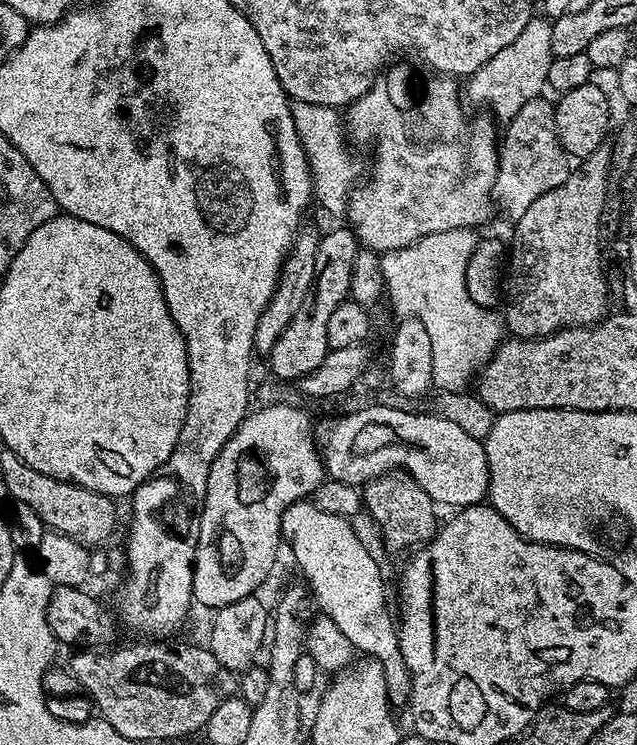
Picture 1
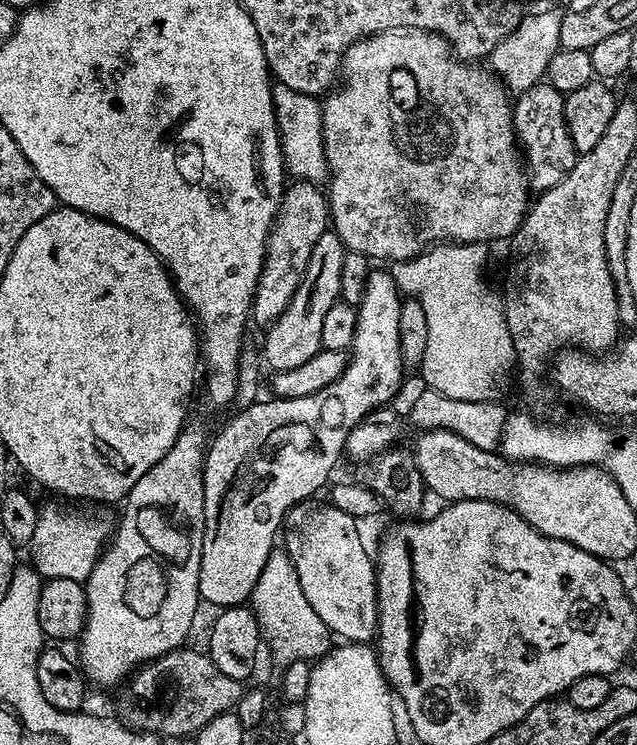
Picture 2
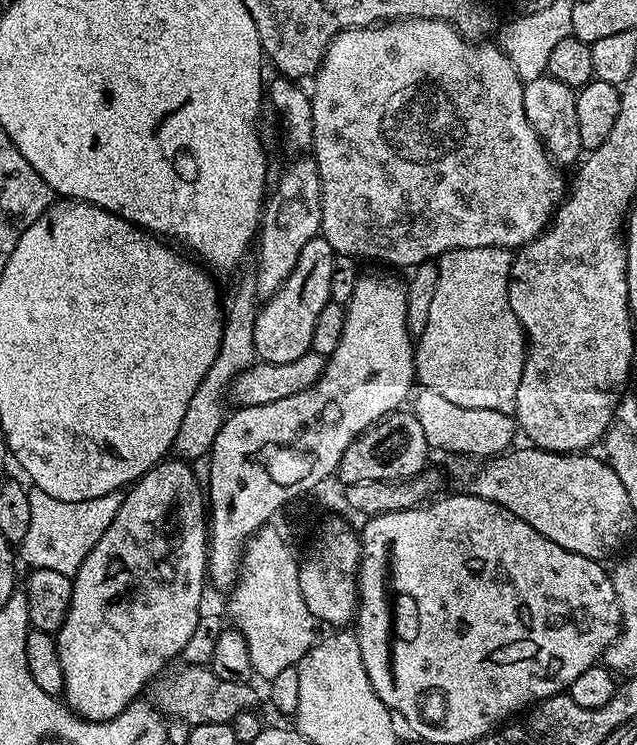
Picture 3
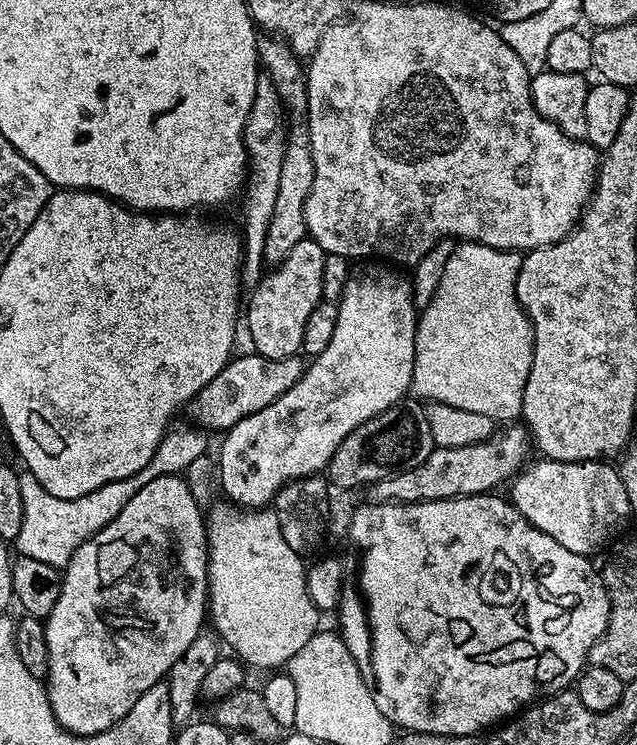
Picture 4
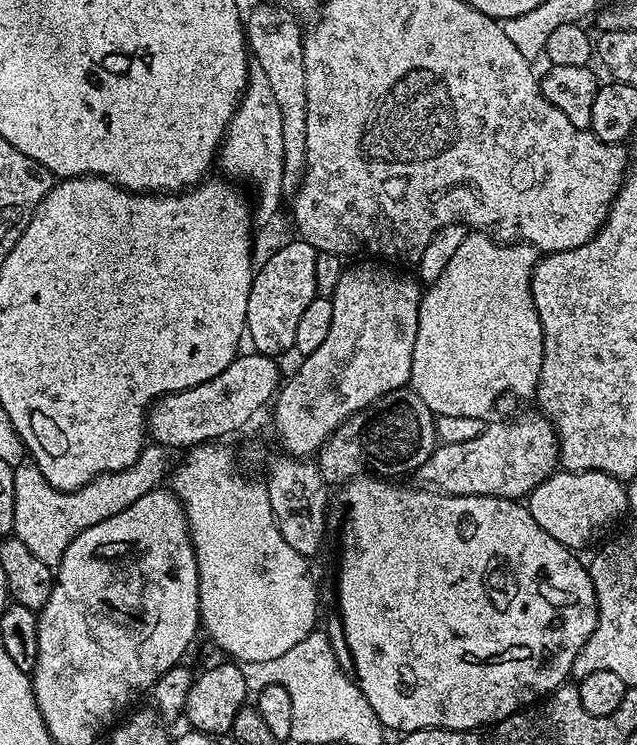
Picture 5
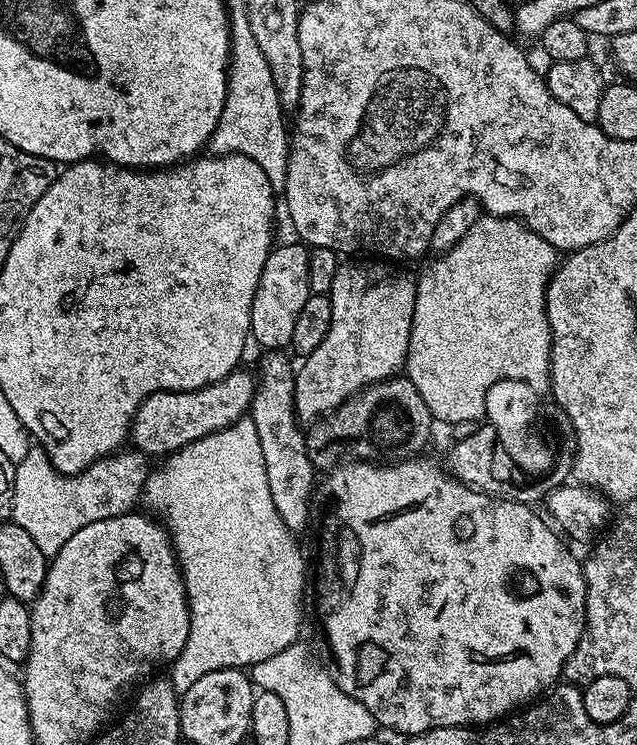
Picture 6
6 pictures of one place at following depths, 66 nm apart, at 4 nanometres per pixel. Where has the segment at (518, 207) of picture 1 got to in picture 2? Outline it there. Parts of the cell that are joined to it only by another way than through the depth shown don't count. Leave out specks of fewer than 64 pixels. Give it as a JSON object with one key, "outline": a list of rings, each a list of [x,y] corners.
{"outline":[[[541,82],[519,93],[512,106],[516,139],[531,172],[531,187],[536,190],[553,188],[562,182],[562,178],[570,174],[578,155],[574,142],[570,142],[570,130],[566,126],[564,98],[565,93],[554,90],[552,84]]]}

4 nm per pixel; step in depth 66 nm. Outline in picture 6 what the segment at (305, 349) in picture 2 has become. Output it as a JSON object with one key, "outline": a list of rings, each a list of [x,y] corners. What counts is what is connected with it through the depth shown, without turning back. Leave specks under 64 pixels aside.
{"outline":[[[277,243],[262,266],[262,278],[258,278],[258,290],[254,290],[254,306],[250,314],[250,336],[261,344],[264,350],[284,350],[294,338],[294,326],[298,322],[298,313],[306,306],[310,290],[309,249],[303,243]]]}

